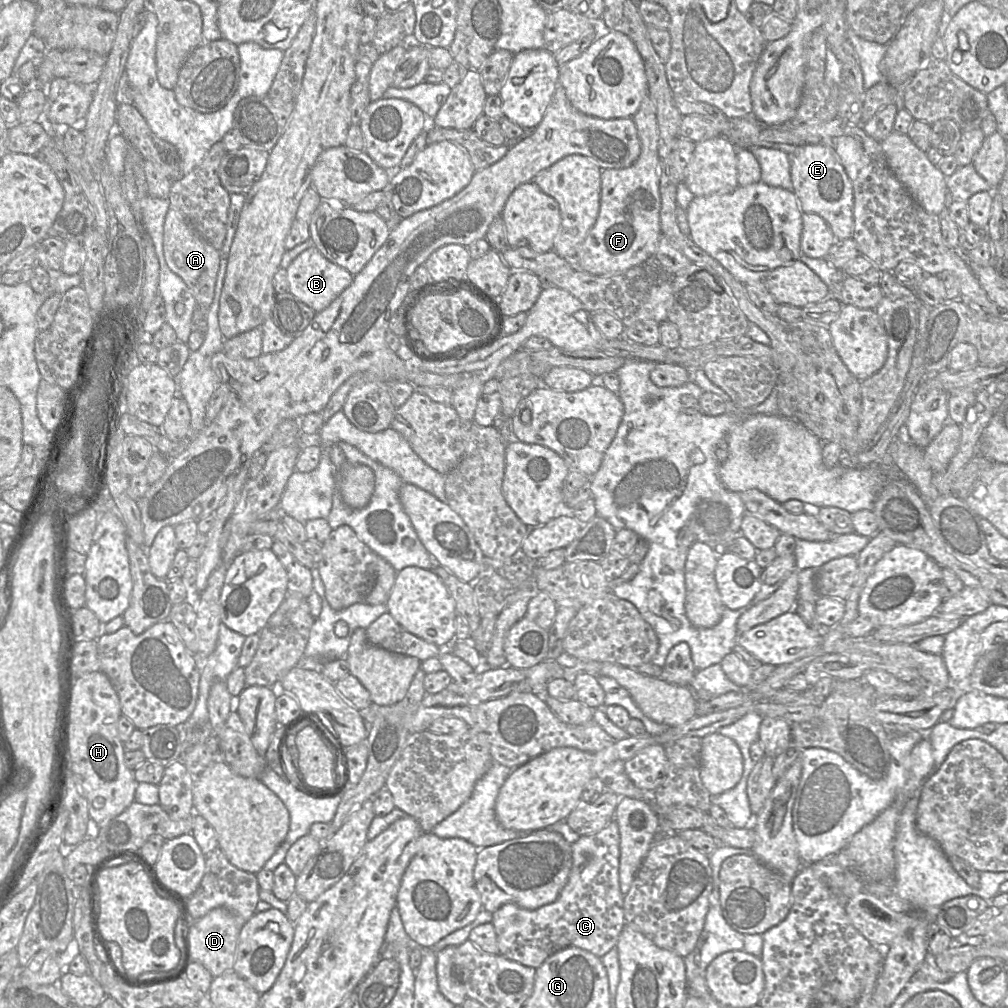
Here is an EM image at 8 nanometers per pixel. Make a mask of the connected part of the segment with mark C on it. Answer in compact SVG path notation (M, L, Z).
M613 819L601 831L583 835L572 845L572 867L568 881L558 898L534 910L507 903L492 913L491 923L497 935L499 954L509 960L537 969L554 953L570 947L578 947L603 957L616 947L620 934L626 925L624 895L619 882L620 834L618 823Z

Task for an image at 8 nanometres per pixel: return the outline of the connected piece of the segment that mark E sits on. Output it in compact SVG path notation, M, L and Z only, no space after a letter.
M806 143L790 154L790 177L793 193L803 213L821 216L836 240L853 237L853 187L834 150L826 145Z

